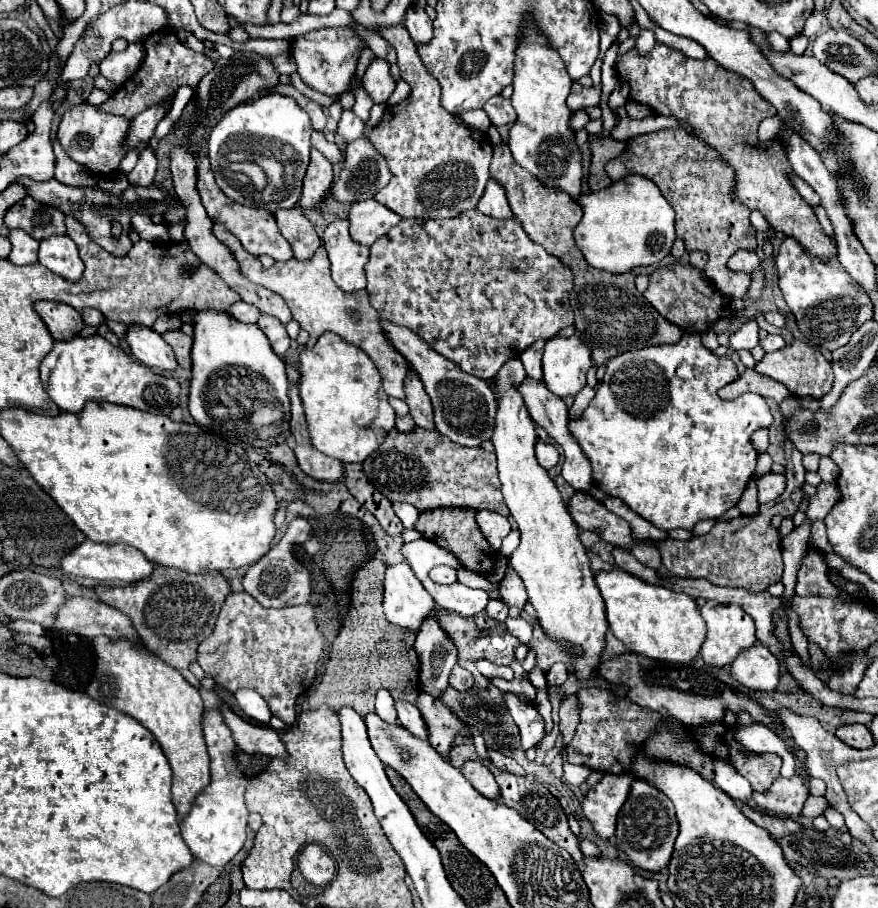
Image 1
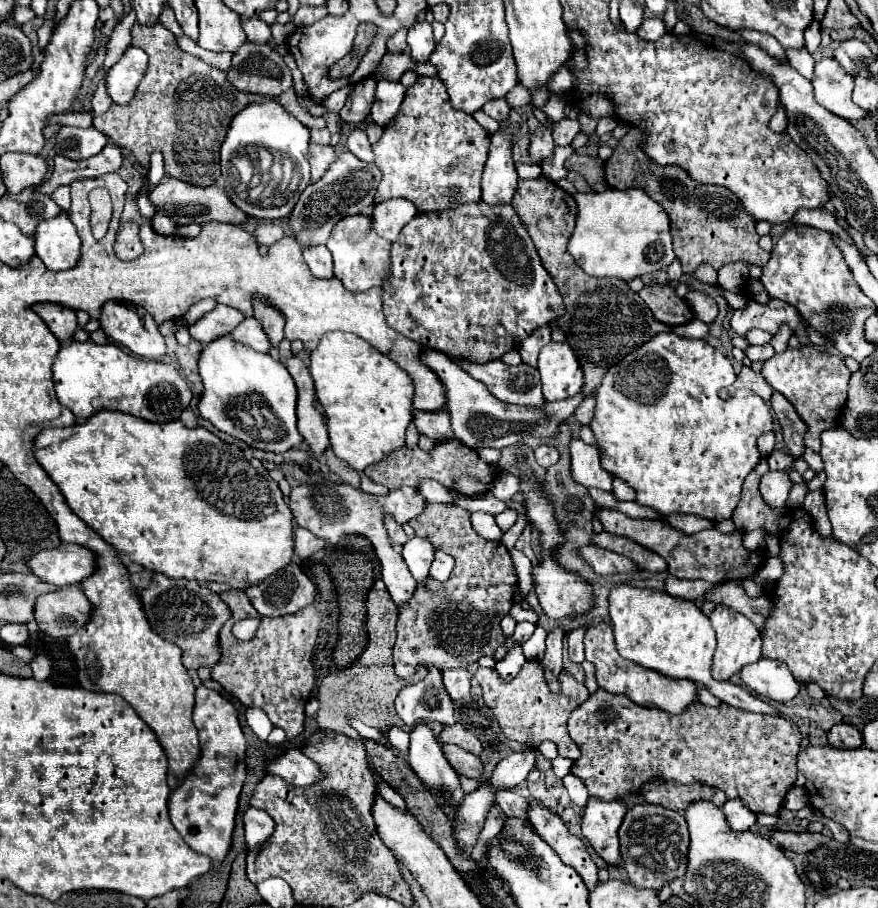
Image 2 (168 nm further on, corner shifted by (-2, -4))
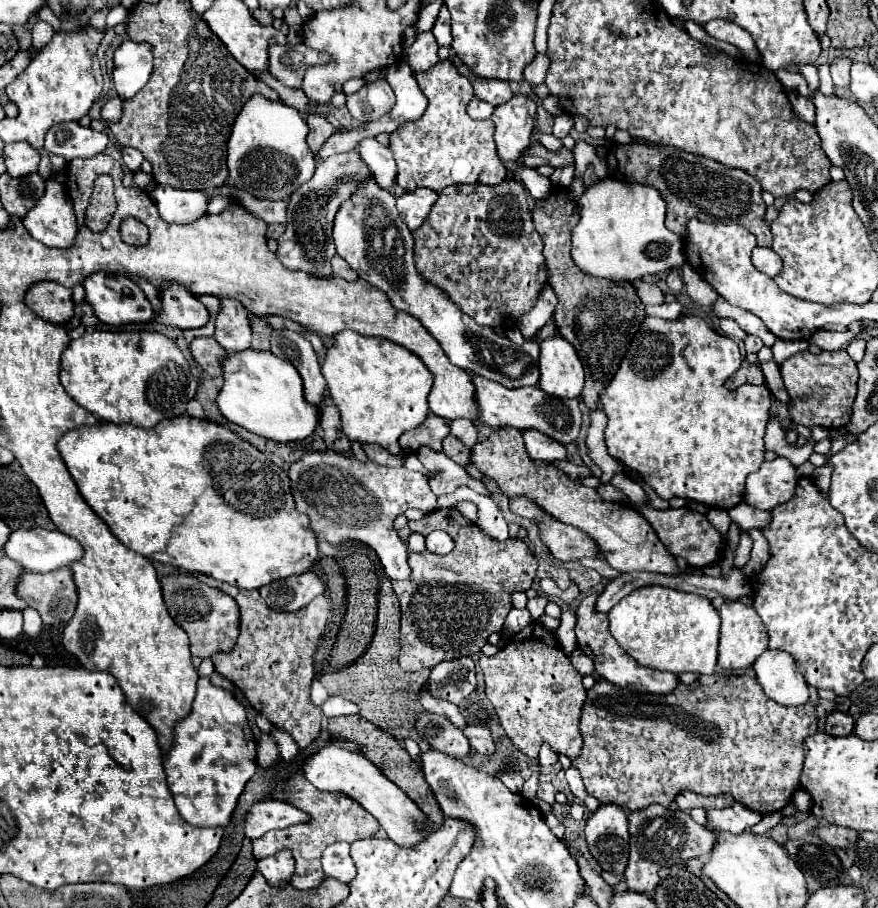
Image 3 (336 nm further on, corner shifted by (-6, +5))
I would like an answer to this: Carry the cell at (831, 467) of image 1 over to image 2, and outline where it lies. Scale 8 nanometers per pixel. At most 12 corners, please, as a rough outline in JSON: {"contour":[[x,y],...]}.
{"contour":[[804,450],[804,460],[814,472],[824,470],[820,454]]}

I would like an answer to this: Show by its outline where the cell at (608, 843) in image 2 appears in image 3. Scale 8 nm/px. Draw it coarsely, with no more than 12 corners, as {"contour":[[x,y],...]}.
{"contour":[[616,803],[586,819],[586,841],[600,867],[624,873],[628,819]]}

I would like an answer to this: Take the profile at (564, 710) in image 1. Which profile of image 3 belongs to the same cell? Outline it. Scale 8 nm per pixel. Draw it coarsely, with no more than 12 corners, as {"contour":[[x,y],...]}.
{"contour":[[548,629],[480,655],[486,697],[524,755],[582,749],[586,689]]}

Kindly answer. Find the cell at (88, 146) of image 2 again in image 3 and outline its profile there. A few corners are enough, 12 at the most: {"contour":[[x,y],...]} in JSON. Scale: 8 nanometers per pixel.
{"contour":[[64,121],[46,135],[46,149],[72,161],[108,145],[104,131]]}

